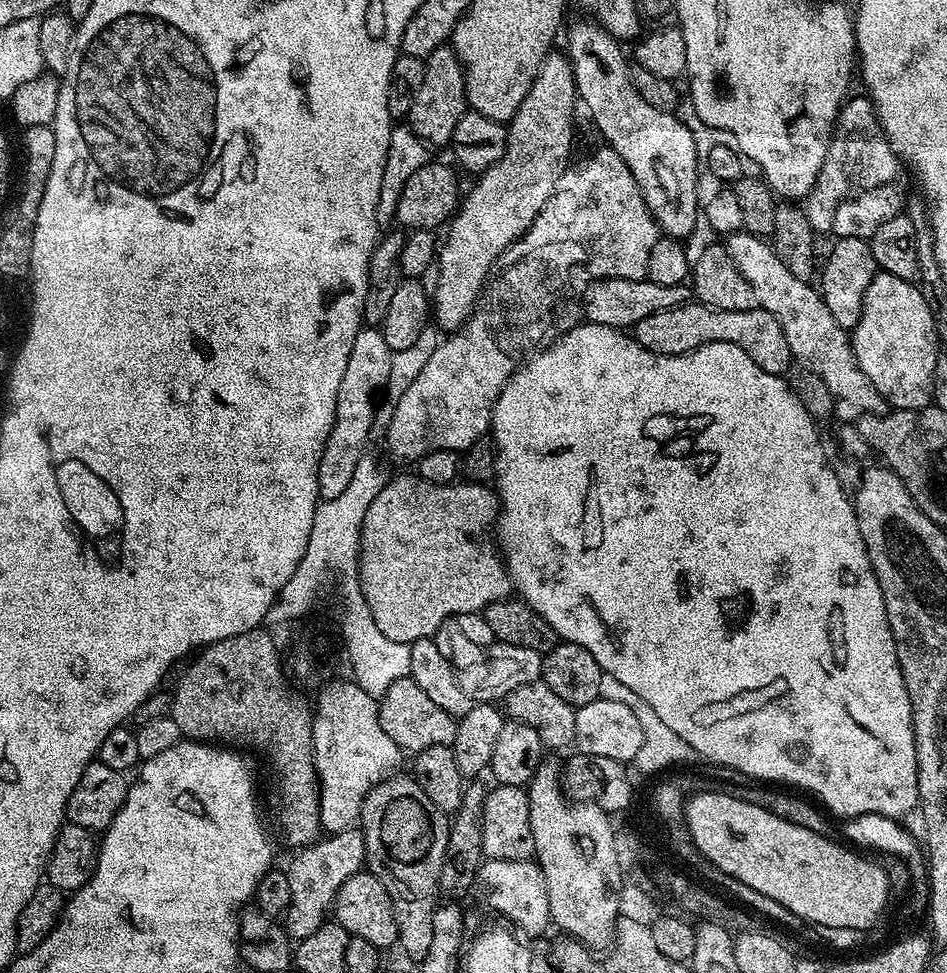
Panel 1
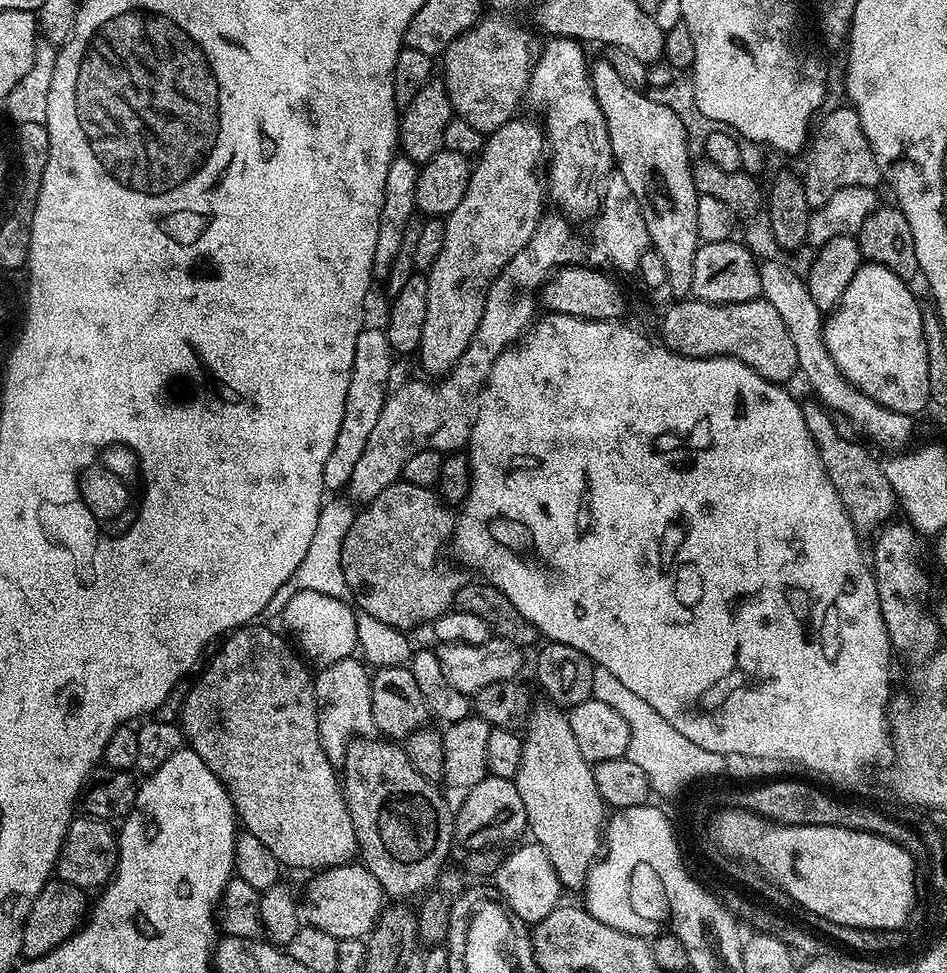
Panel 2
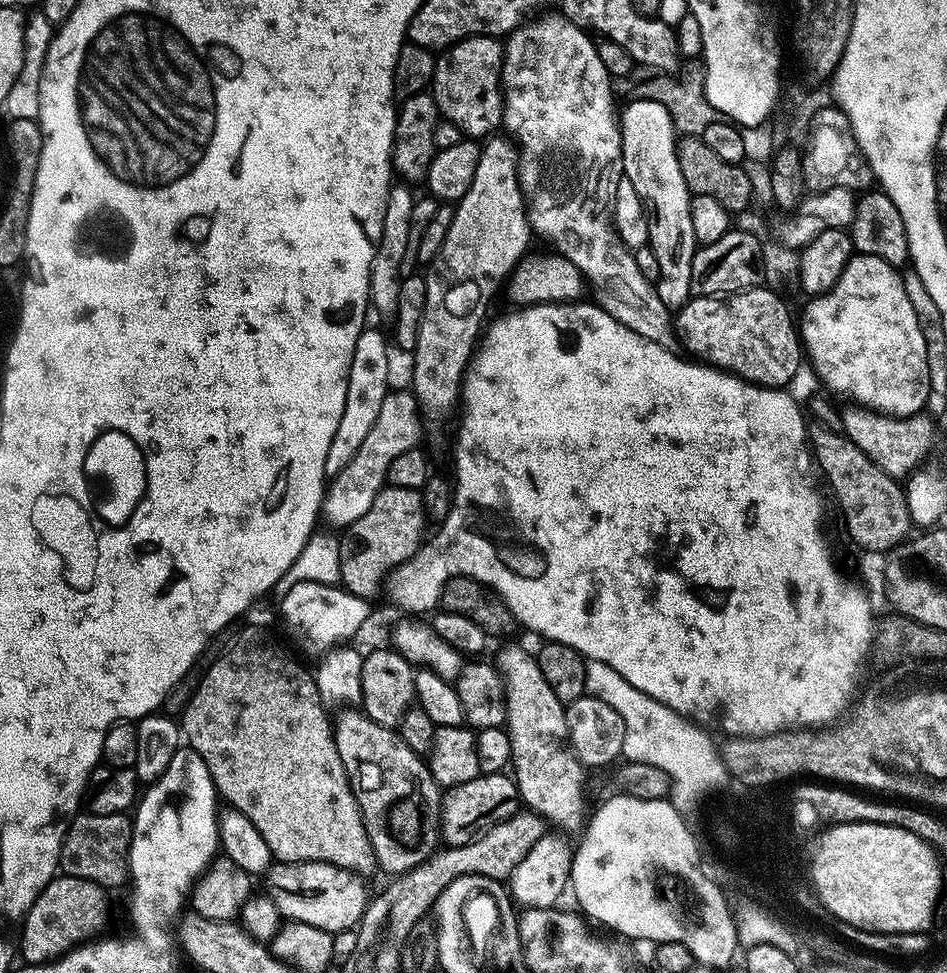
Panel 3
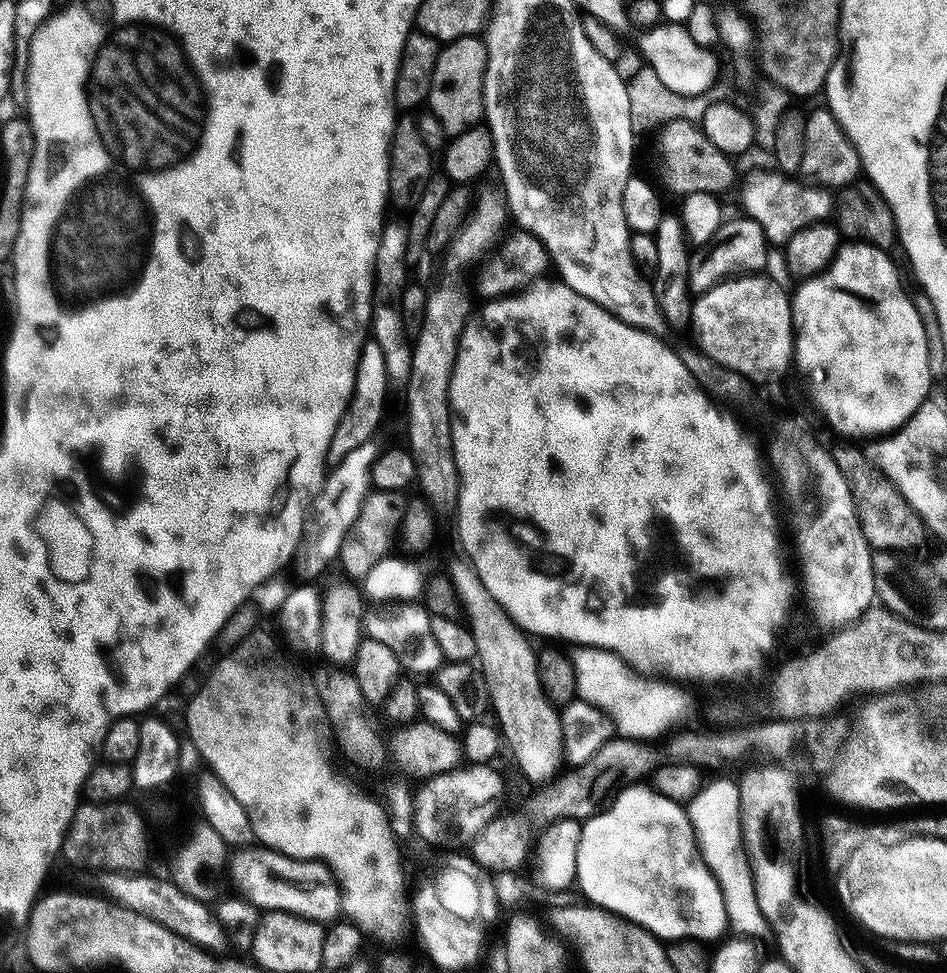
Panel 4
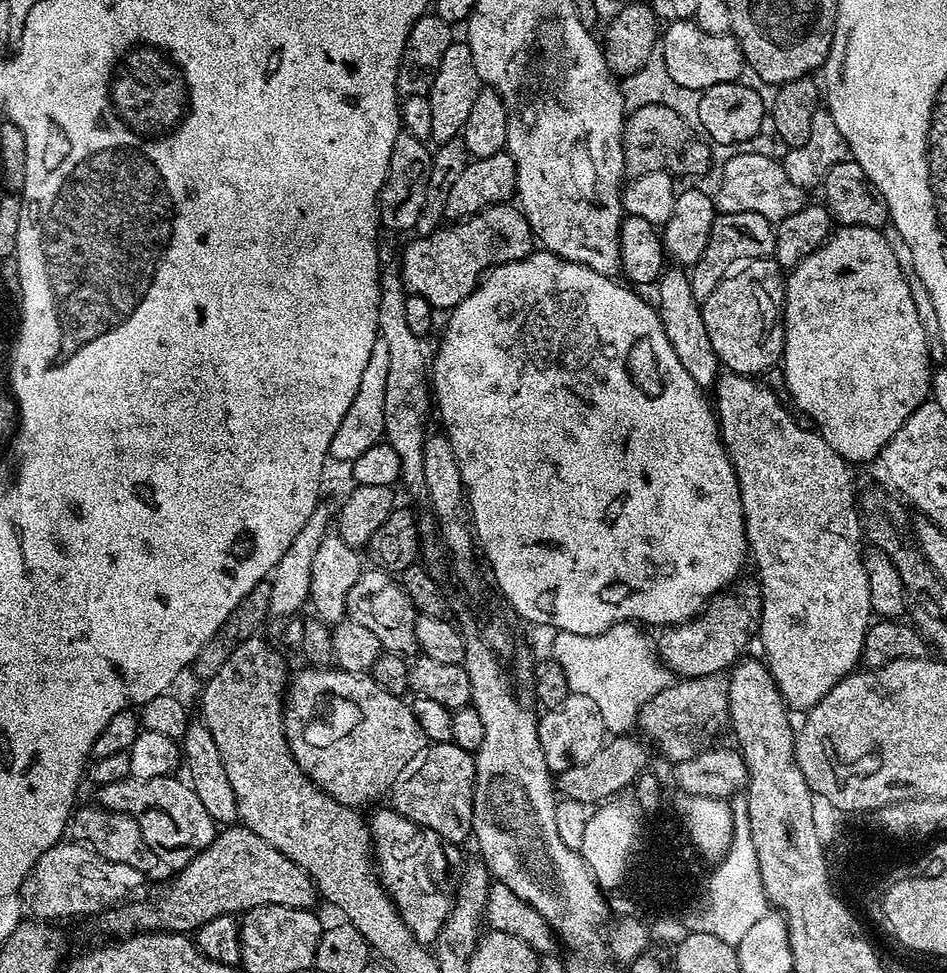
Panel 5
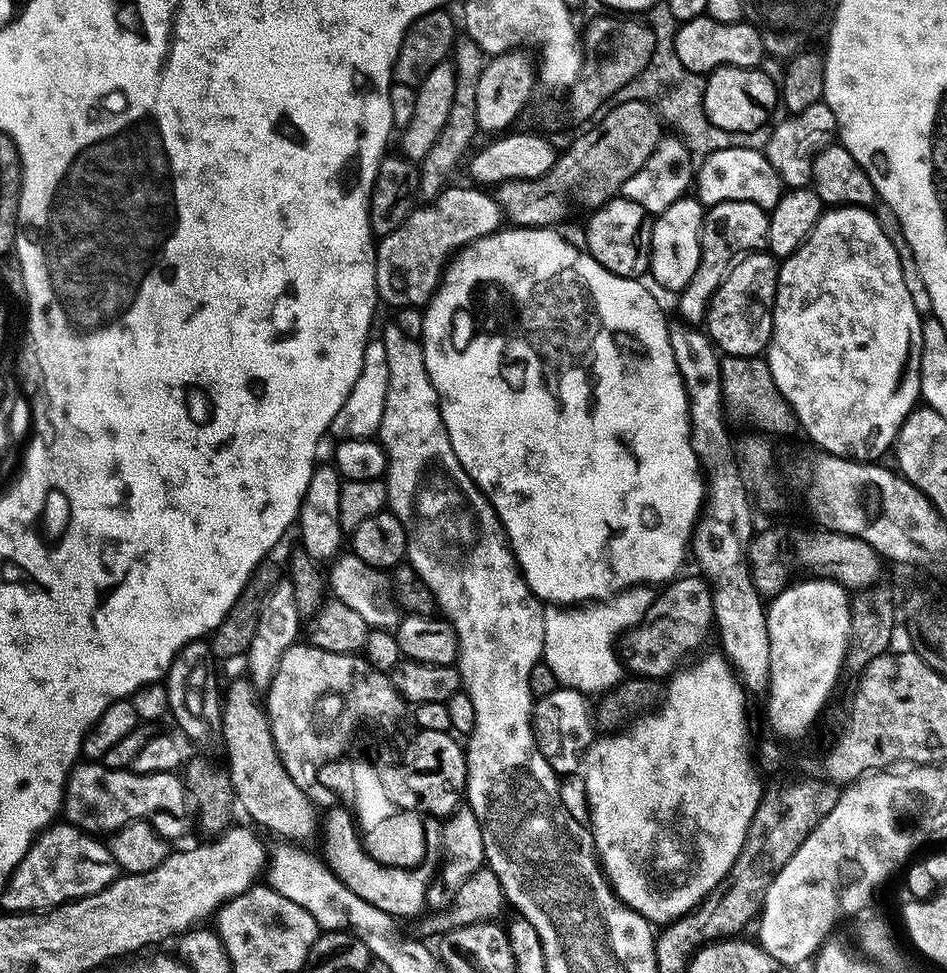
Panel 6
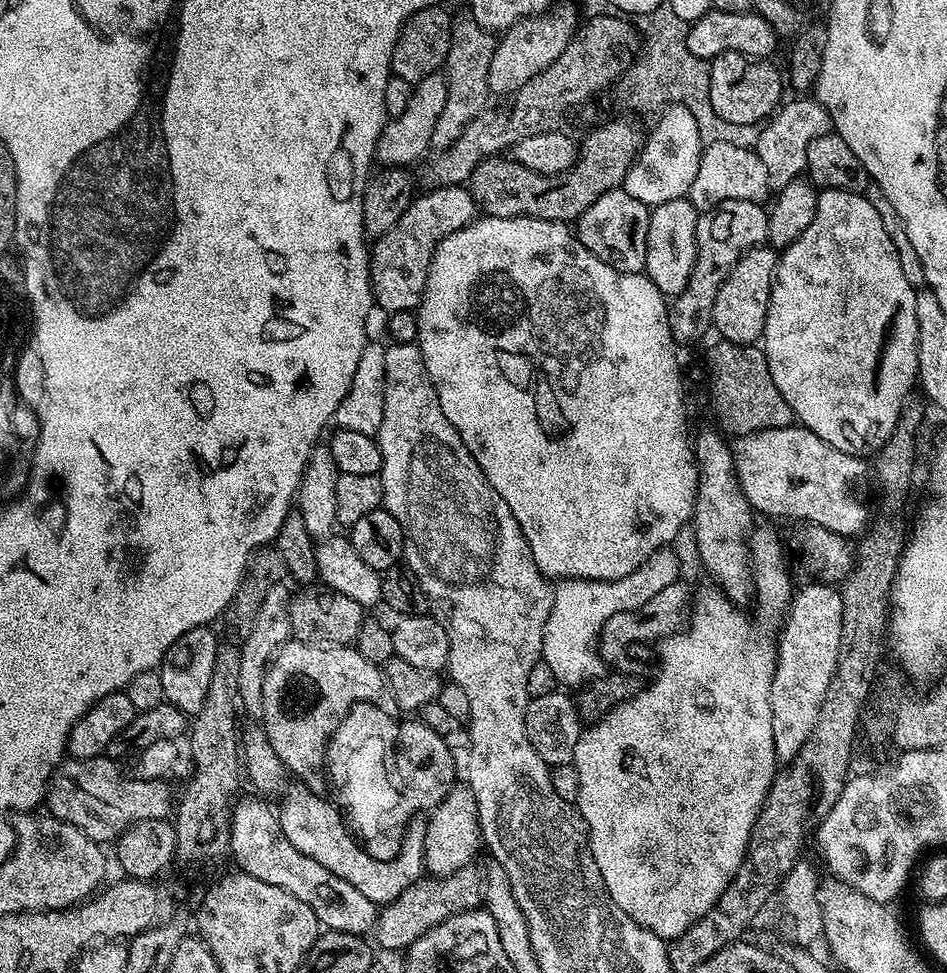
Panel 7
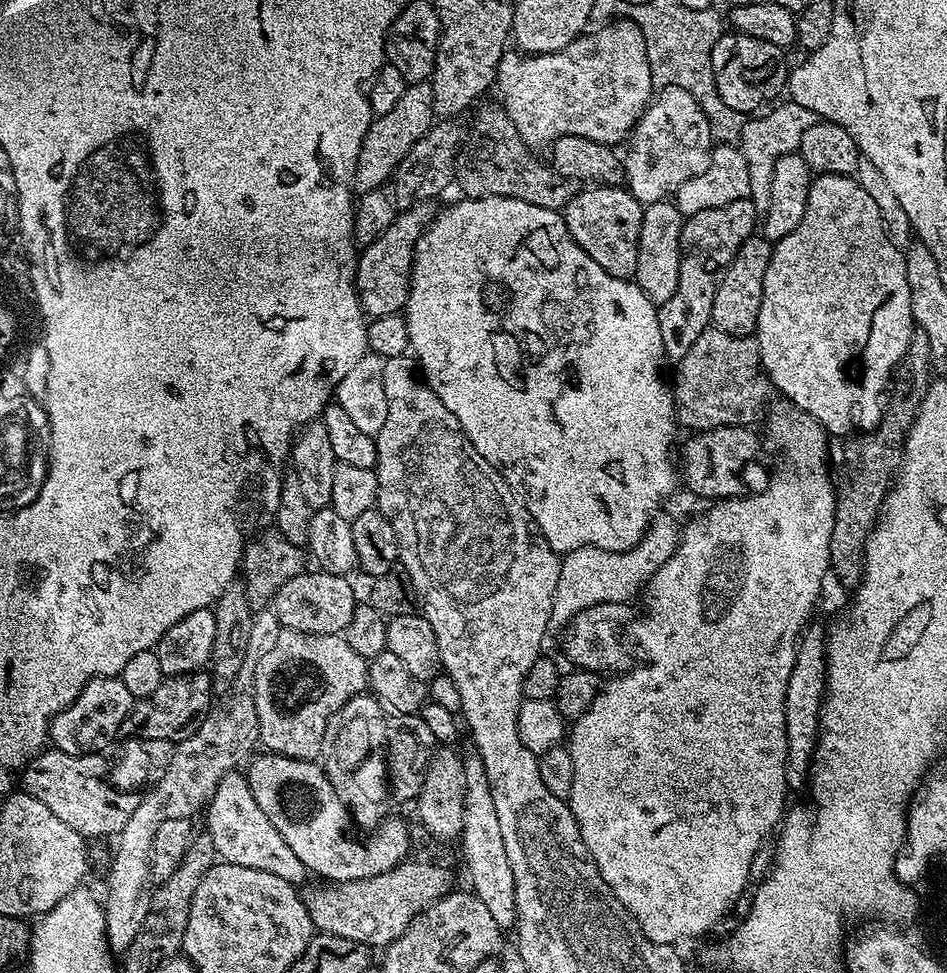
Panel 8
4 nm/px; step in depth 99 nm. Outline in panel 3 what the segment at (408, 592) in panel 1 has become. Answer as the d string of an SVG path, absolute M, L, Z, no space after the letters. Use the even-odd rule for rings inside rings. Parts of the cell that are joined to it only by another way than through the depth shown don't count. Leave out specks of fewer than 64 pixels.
M385 486L370 502L370 510L343 529L340 542L340 584L352 595L372 598L388 573L419 551L424 532L426 500L419 488Z

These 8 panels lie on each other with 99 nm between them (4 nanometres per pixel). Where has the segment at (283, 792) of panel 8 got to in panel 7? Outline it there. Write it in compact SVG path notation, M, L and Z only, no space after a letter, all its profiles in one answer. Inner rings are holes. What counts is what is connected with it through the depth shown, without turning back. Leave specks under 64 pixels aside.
M290 788L283 793L284 801L281 802L280 808L278 807L282 834L290 838L290 846L302 850L302 854L326 866L330 874L338 874L338 878L350 882L350 886L354 886L354 890L361 894L366 894L370 902L377 906L389 904L391 900L401 896L410 885L421 879L425 871L423 819L413 818L408 822L400 852L392 861L376 861L354 839L339 807L331 803L328 805L318 793L311 792L308 788Z

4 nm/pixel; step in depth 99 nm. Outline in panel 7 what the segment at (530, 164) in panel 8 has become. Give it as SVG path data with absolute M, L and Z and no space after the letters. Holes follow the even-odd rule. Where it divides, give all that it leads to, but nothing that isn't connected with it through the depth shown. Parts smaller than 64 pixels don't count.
M608 120L600 124L582 140L582 155L569 172L563 172L558 182L551 176L543 176L503 155L489 156L472 171L466 187L476 199L479 211L490 216L529 216L543 220L575 222L602 194L623 185L630 166L640 152L642 132L628 120Z

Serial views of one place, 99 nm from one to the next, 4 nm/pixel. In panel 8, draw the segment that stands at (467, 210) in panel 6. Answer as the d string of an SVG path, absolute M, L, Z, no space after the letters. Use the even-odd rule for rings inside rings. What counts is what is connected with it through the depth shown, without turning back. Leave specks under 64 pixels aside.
M423 200L421 204L397 211L394 222L390 222L390 226L386 226L386 230L378 234L374 242L363 245L356 257L356 293L365 317L394 314L408 303L416 243L432 223L432 217L437 211L437 205L430 200Z

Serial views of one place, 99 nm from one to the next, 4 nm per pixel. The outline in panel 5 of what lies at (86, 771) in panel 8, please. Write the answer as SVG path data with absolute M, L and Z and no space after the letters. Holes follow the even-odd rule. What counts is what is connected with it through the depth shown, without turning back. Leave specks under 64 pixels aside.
M161 776L150 779L134 779L128 777L118 782L106 782L95 789L95 803L107 812L120 812L128 815L143 816L142 814L156 810L168 818L168 826L158 828L154 834L158 838L166 837L170 848L192 848L197 852L213 841L218 831L216 820L207 813L206 806L198 799L192 786L178 776Z

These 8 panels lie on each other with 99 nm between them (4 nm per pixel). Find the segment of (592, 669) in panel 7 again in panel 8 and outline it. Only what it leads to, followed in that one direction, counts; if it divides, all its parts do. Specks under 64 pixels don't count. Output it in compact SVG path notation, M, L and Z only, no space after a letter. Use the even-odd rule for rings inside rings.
M657 515L644 531L644 536L625 552L607 552L601 548L579 548L567 553L560 561L558 586L550 614L549 629L563 630L582 610L602 602L622 604L641 591L648 579L674 554L680 544L681 525L672 516Z

